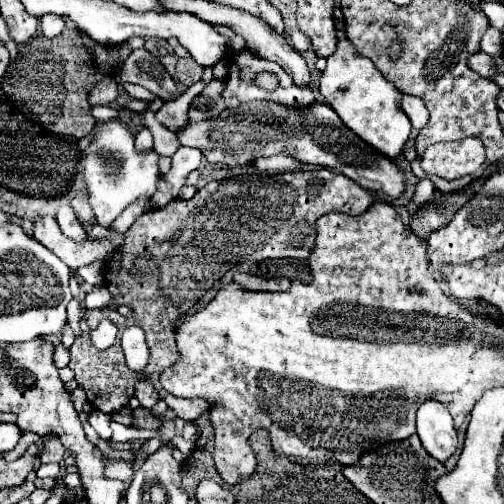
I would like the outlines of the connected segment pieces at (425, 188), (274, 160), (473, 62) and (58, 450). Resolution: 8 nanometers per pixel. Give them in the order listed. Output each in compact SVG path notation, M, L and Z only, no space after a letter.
M421 179L421 183L417 183L413 201L407 205L407 211L415 213L415 209L421 207L425 201L429 201L433 195L435 195L435 187L433 187L433 183L431 183L429 179Z
M275 155L269 159L257 159L253 163L259 171L267 171L267 173L281 173L281 171L293 171L293 169L301 169L305 167L303 163L287 157L287 155Z
M485 51L473 53L473 57L469 59L469 67L471 67L473 71L477 71L479 75L483 75L483 77L487 77L487 75L491 75L491 73L497 73L497 69L493 67L493 59L491 59Z
M45 437L43 441L43 451L39 455L41 463L51 463L51 461L63 461L65 459L65 447L57 437Z

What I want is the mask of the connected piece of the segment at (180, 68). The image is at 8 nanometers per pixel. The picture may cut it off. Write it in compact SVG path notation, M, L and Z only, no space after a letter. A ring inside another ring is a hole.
M179 59L177 61L177 79L183 87L193 85L197 79L201 79L201 75L197 75L197 63L193 59Z

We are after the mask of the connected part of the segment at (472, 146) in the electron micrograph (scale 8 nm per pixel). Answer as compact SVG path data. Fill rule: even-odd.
M467 137L453 143L429 145L423 153L423 169L429 175L443 179L459 179L473 175L485 163L485 148L477 137Z

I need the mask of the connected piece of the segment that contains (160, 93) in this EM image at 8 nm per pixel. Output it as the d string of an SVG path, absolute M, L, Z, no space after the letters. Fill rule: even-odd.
M135 49L121 67L121 83L135 83L157 97L169 99L177 97L177 85L171 75L165 71L161 61L151 55L147 49Z

